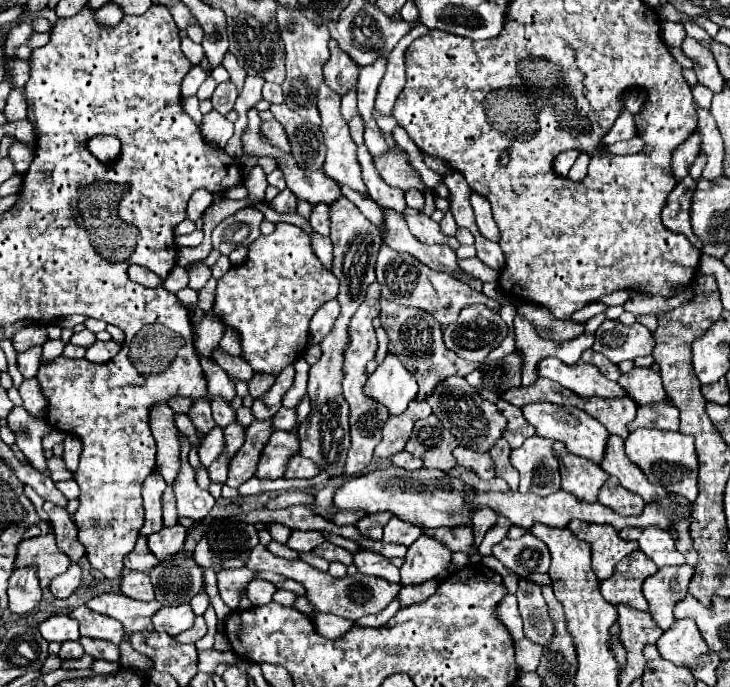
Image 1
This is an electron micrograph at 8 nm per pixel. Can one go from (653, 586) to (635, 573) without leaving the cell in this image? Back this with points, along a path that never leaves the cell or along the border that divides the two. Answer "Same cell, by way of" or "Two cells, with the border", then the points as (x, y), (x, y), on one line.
Two cells, with the border (649, 612), (649, 605), (648, 602), (645, 600), (644, 592), (642, 591), (643, 584), (648, 577), (655, 575), (658, 572), (659, 568)

